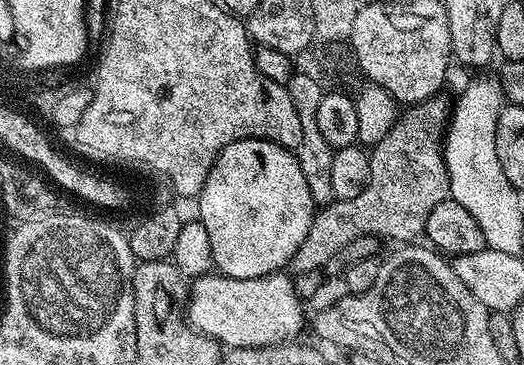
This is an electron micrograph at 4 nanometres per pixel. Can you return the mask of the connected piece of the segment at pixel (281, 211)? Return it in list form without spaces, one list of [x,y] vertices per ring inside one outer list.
[[[241,140],[226,147],[215,158],[196,203],[197,219],[212,238],[215,269],[237,280],[283,271],[308,235],[316,211],[297,155],[271,140]]]

